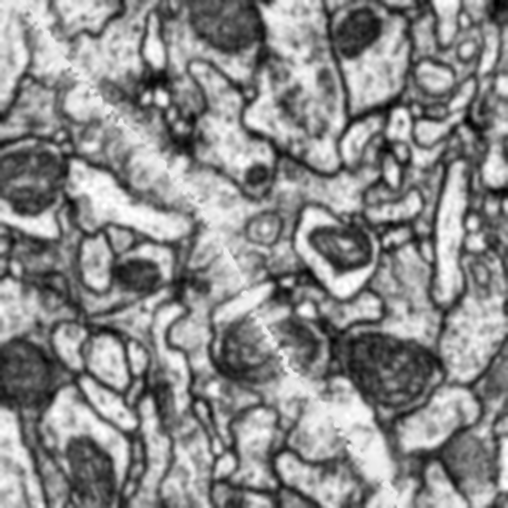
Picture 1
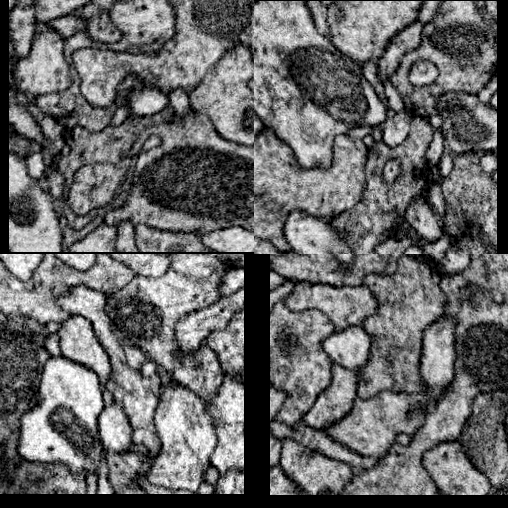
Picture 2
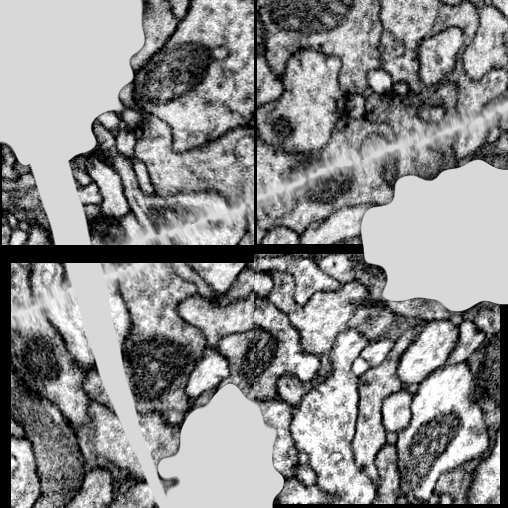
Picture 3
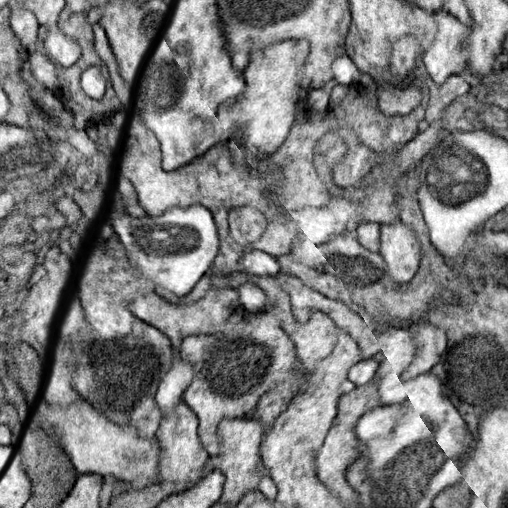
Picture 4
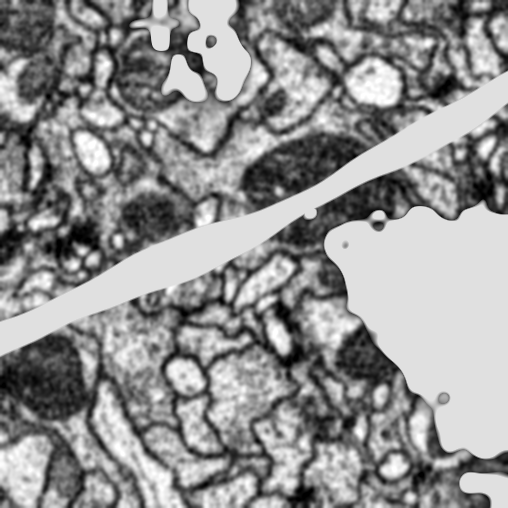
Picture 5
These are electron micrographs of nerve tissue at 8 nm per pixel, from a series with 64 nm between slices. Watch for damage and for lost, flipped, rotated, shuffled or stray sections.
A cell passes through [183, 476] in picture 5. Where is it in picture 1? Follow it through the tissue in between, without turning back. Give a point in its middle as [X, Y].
[451, 408]

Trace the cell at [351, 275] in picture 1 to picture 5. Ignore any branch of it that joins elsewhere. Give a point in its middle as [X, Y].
[204, 217]

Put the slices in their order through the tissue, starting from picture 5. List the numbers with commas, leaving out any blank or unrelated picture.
5, 2, 3, 4, 1

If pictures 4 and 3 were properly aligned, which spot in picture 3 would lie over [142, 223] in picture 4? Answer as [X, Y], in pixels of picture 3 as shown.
[154, 202]

